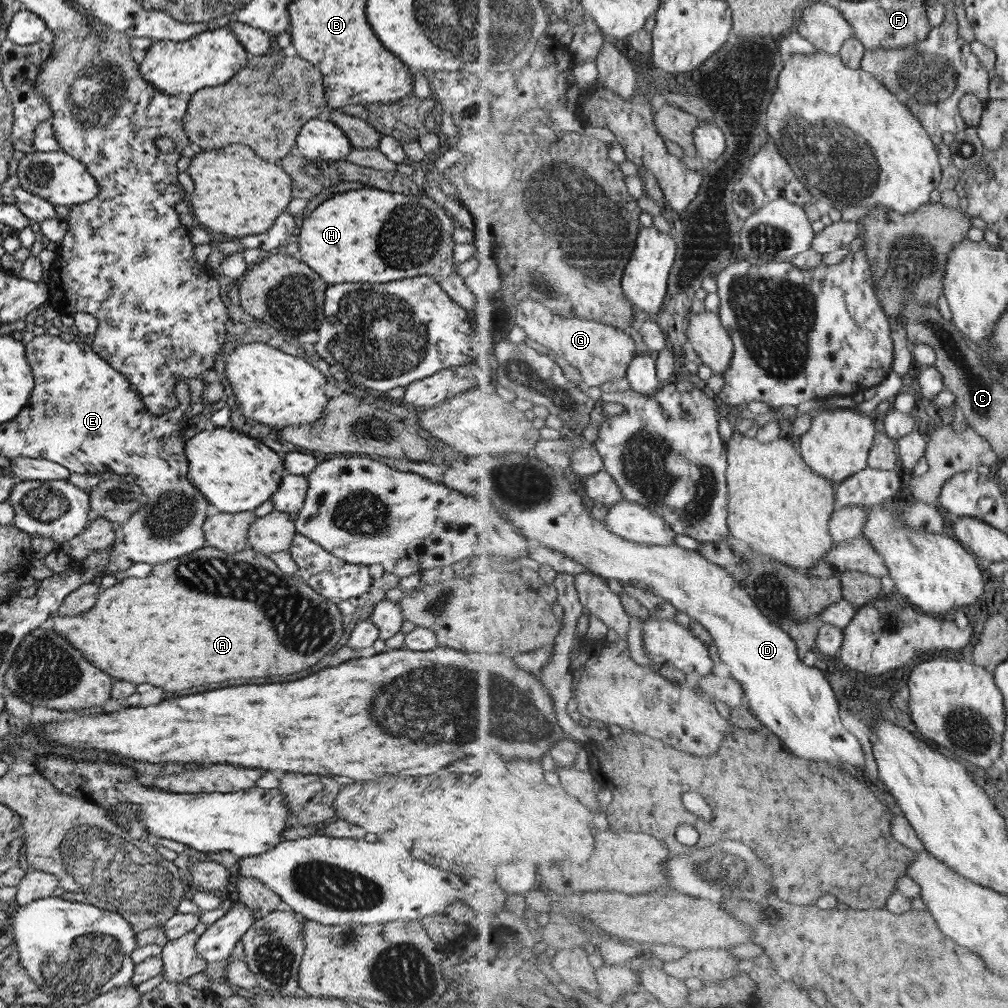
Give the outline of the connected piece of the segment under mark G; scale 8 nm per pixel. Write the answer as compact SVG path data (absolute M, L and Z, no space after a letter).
M527 299L516 308L515 322L527 336L550 349L563 358L571 367L577 369L582 381L590 386L601 386L603 382L626 378L631 362L637 358L639 351L635 348L635 340L618 328L596 320L560 317L549 308L541 308L541 304Z

